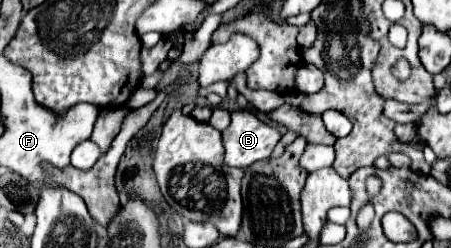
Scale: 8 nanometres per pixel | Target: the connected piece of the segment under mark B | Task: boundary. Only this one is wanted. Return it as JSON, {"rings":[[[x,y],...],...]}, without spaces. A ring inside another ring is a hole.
{"rings":[[[243,109],[231,113],[231,125],[223,131],[225,163],[229,167],[249,167],[271,155],[281,141],[281,133],[257,119],[255,113]]]}

